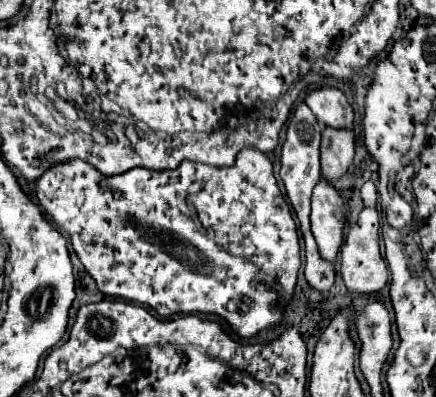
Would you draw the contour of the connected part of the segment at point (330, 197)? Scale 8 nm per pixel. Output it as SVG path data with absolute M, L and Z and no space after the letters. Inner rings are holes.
M323 176L313 188L311 198L311 230L317 240L319 252L325 260L335 262L345 228L345 202L339 192Z

